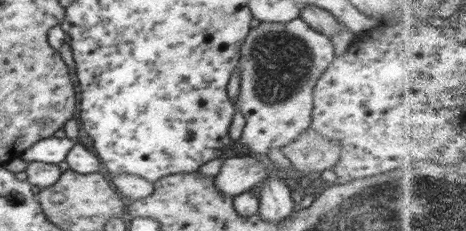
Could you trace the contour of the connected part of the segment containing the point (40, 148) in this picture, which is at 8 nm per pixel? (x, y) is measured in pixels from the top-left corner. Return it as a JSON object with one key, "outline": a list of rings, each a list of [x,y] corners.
{"outline":[[[49,137],[36,141],[28,147],[19,157],[25,161],[41,161],[45,163],[58,164],[65,161],[66,155],[75,145],[76,141],[67,137]]]}

